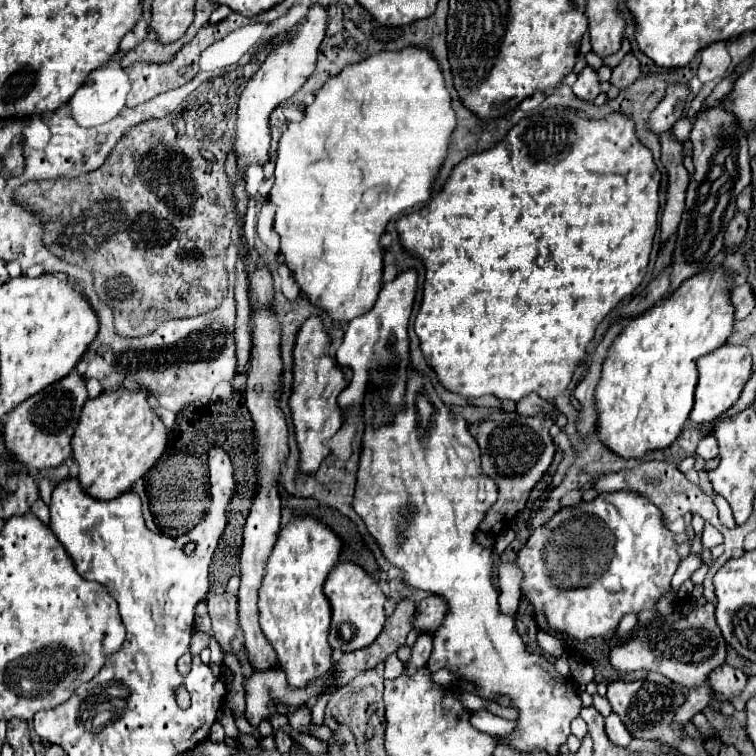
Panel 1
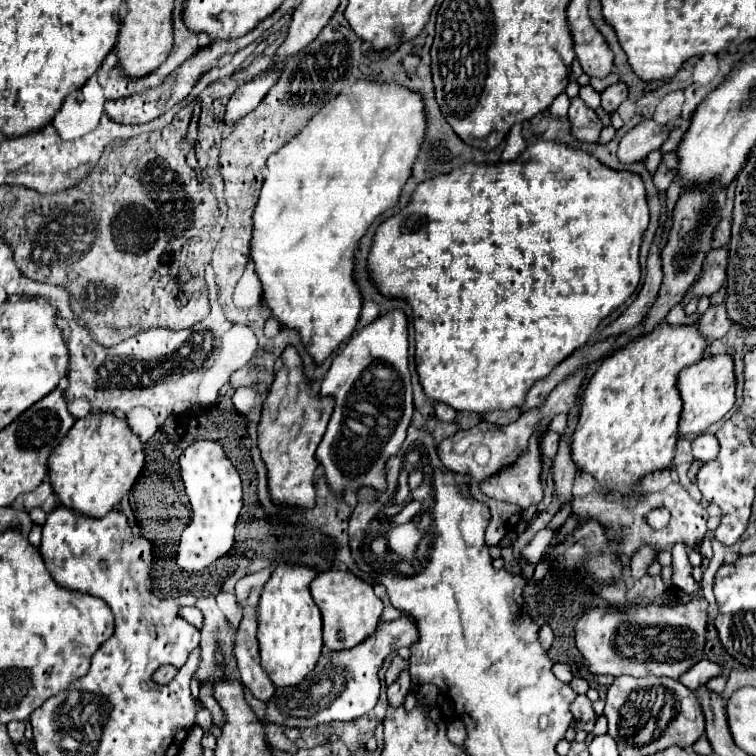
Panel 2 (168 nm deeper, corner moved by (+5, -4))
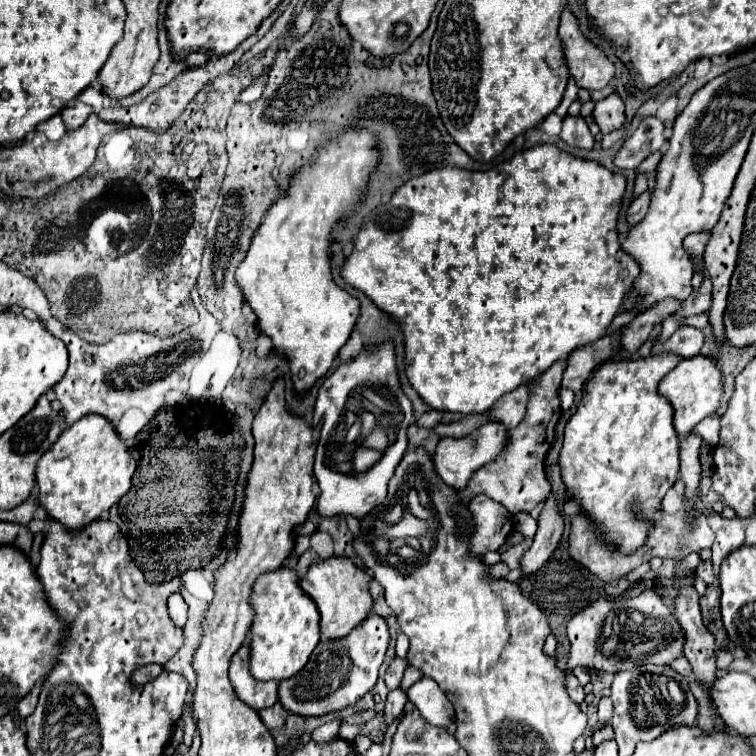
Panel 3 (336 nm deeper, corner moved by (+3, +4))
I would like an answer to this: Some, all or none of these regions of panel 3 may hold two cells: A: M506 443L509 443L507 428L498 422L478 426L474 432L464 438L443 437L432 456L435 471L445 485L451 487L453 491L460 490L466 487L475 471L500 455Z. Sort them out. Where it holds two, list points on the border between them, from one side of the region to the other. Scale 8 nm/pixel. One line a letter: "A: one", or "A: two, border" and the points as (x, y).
A: one

